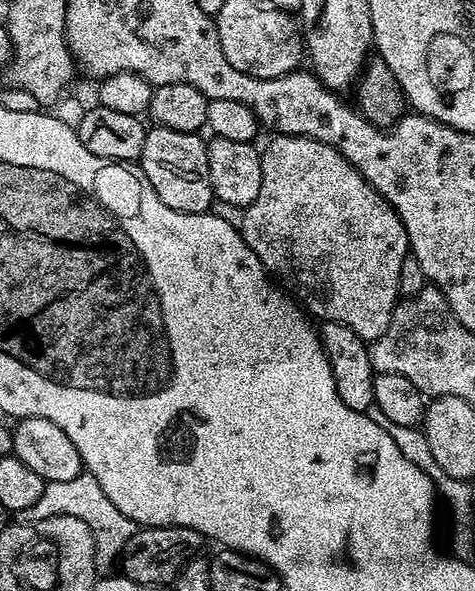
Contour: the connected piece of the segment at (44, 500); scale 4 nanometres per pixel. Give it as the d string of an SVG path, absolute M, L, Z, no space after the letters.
M84 471L71 481L46 482L42 495L36 505L16 512L16 520L21 523L35 523L37 520L47 520L49 517L71 516L85 521L93 533L95 549L95 565L100 572L107 570L122 556L123 549L133 537L139 526L121 513L104 493L92 475Z

